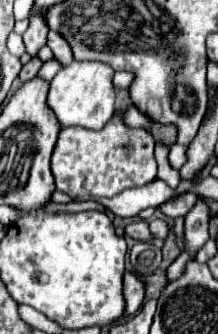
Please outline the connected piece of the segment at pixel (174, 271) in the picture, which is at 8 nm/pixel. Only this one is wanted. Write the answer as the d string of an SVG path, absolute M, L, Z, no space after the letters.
M182 252L172 264L170 264L170 268L166 270L166 282L172 282L172 280L176 280L176 278L180 278L184 272L184 268L186 268L186 264L190 262L190 260L194 260L194 256L192 254L188 254L188 252Z

